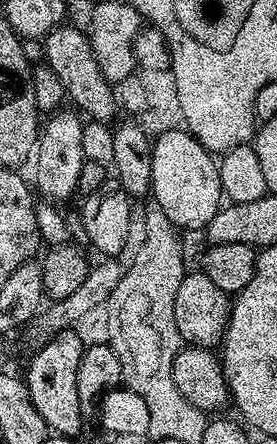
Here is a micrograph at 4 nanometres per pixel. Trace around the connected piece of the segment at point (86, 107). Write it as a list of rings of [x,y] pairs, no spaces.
[[[64,23],[52,33],[48,33],[42,42],[45,63],[49,68],[57,73],[57,78],[61,79],[61,84],[66,93],[68,102],[75,101],[74,108],[78,110],[84,118],[93,121],[111,123],[115,117],[115,93],[112,82],[105,79],[97,59],[93,55],[91,38],[86,32],[74,29],[70,23]]]

